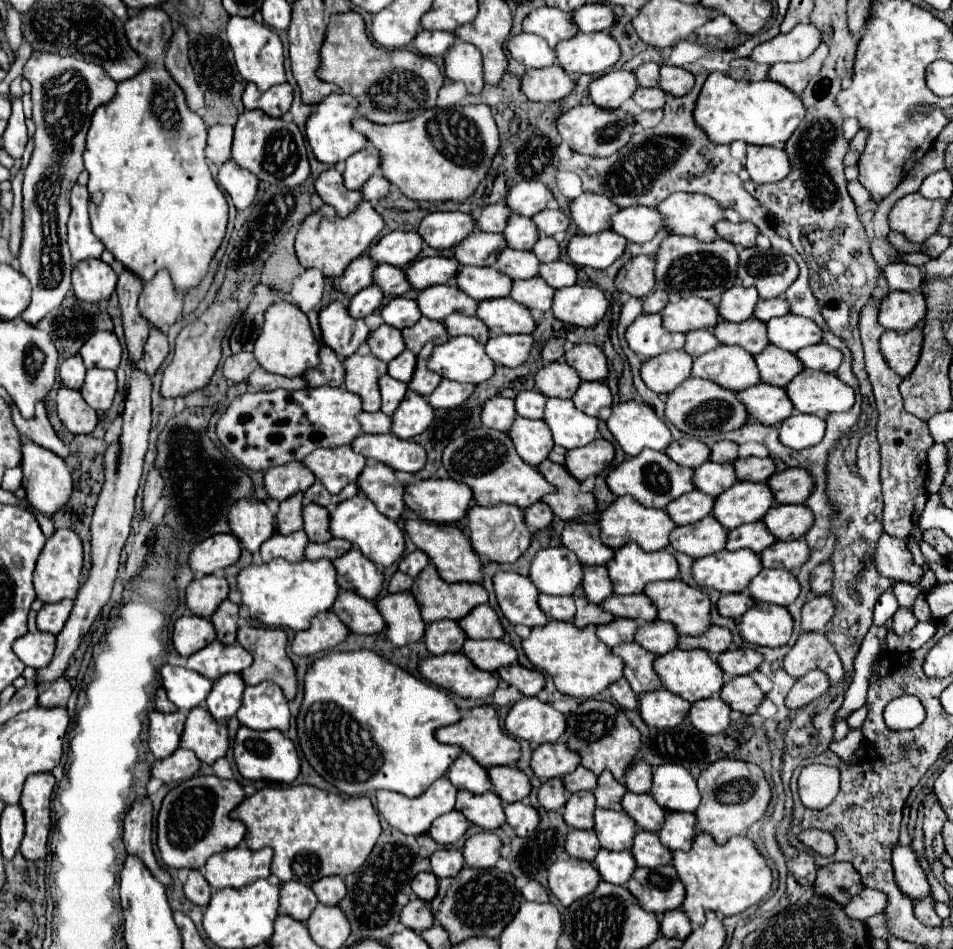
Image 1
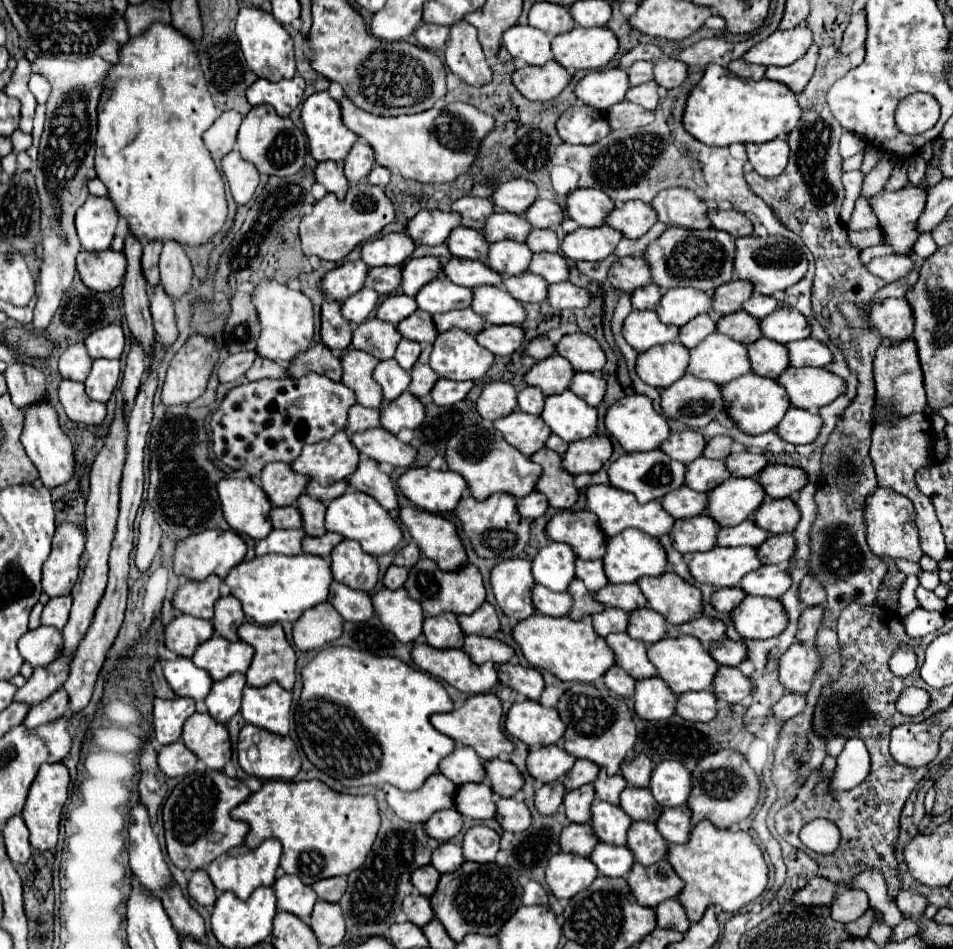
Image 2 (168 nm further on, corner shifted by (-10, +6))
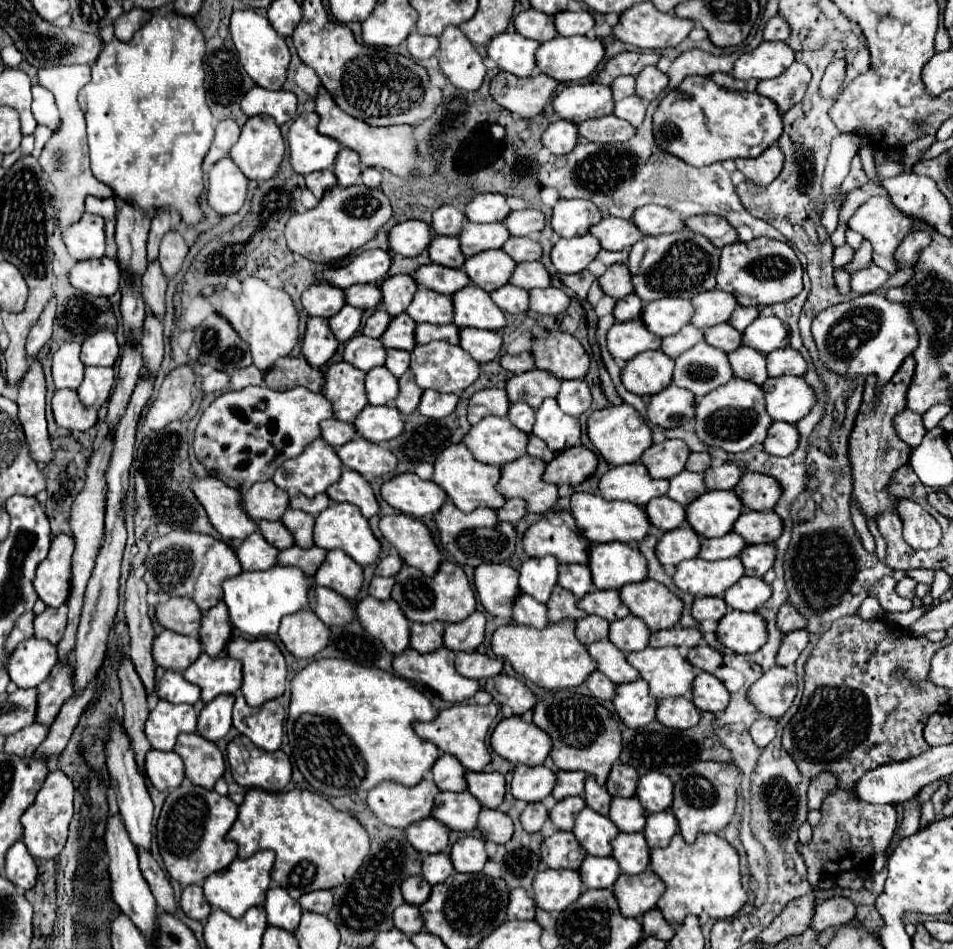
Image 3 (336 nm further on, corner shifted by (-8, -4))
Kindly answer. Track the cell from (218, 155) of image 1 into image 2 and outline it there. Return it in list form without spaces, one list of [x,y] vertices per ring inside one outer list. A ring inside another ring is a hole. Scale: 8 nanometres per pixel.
[[[227,110],[203,134],[205,136],[205,146],[213,156],[225,156],[225,154],[229,154],[233,150],[241,120],[243,120],[243,116],[239,112]]]

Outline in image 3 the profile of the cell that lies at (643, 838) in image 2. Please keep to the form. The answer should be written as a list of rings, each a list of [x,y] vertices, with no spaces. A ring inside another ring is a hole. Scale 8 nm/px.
[[[621,832],[613,840],[611,846],[613,846],[611,856],[621,864],[621,870],[625,874],[639,874],[649,868],[651,848],[649,848],[643,832],[635,832],[635,834]]]

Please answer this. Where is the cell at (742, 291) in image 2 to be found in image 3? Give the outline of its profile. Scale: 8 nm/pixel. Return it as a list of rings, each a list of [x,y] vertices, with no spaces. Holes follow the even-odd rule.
[[[709,290],[695,296],[693,306],[695,314],[691,324],[695,324],[701,330],[707,330],[731,318],[733,310],[737,308],[737,298],[725,290]]]

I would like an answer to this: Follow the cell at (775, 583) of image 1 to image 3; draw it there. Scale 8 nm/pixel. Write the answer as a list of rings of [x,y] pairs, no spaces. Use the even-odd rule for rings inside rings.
[[[743,576],[729,592],[725,592],[725,602],[733,610],[743,610],[743,612],[755,612],[759,610],[769,598],[773,590],[763,578],[751,578]]]

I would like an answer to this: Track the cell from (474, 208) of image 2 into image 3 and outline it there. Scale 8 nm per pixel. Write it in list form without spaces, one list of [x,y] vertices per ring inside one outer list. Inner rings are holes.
[[[445,204],[433,212],[433,224],[431,226],[433,226],[433,230],[437,230],[437,235],[458,237],[465,220],[467,218],[465,218],[463,210]]]

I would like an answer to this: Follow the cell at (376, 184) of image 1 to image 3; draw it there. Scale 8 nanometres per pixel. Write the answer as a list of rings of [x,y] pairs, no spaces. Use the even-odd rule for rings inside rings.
[[[363,168],[363,184],[367,188],[379,188],[381,186],[381,170],[379,168]]]

